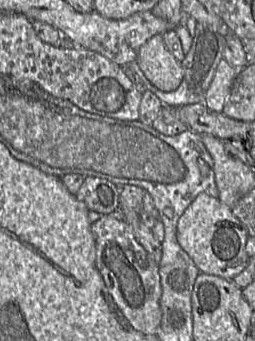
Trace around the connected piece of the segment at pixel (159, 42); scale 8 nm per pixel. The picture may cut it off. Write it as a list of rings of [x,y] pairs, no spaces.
[[[154,35],[138,50],[136,63],[159,90],[174,91],[183,81],[183,68],[166,48],[161,35]]]

